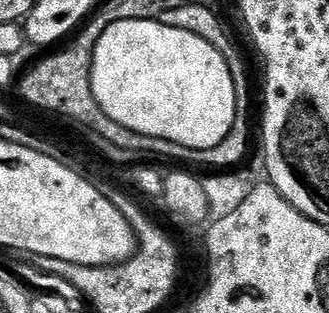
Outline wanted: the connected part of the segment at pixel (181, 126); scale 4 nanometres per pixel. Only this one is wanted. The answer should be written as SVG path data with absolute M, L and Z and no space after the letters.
M154 18L149 20L120 20L114 22L97 40L94 50L91 52L91 95L97 100L97 104L109 116L109 120L117 120L125 128L129 128L138 134L160 138L166 142L172 142L178 146L184 146L190 150L212 150L217 144L226 142L235 126L235 78L231 75L232 63L225 60L225 56L212 44L201 40L201 36L193 36L193 32L183 32L176 26L166 26Z

